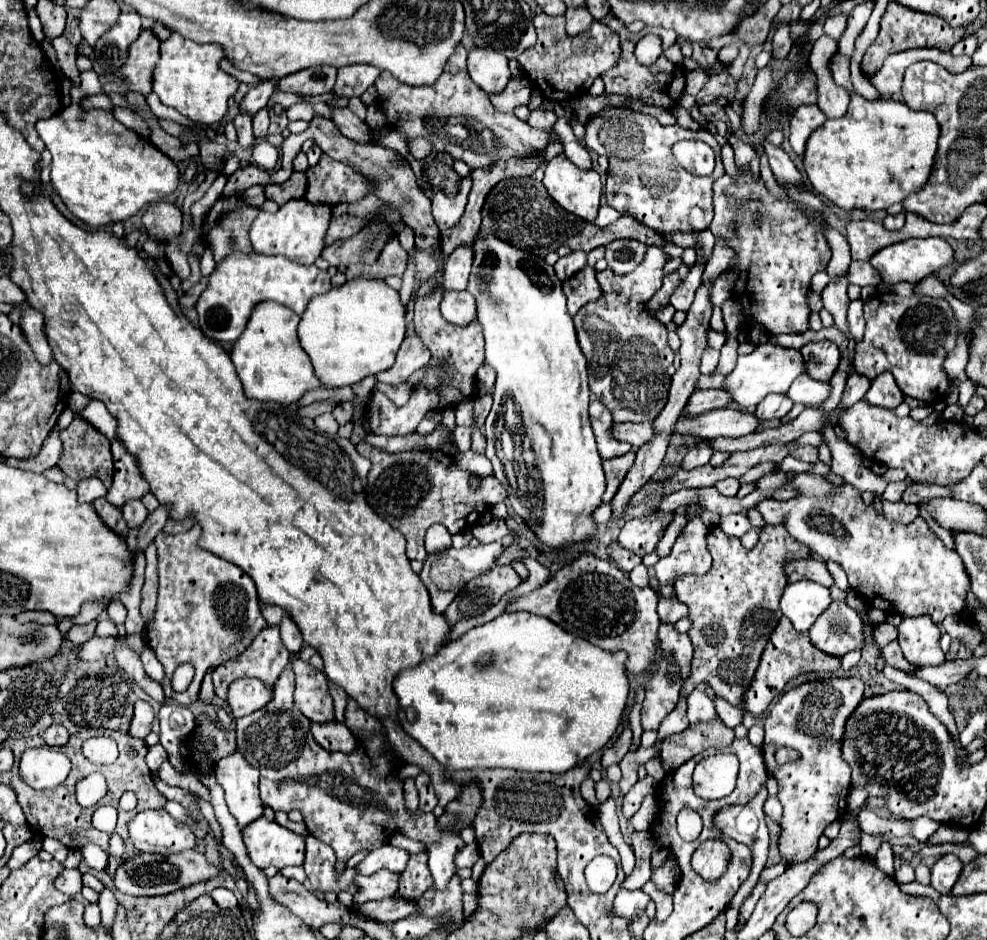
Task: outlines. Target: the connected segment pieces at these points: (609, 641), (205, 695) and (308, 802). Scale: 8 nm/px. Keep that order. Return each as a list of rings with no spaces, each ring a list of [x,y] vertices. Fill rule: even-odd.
[[[582,554],[574,562],[562,566],[558,574],[554,574],[552,580],[542,588],[518,598],[506,610],[542,614],[562,626],[566,632],[576,634],[604,650],[624,650],[628,652],[628,672],[642,674],[656,666],[656,632],[660,626],[656,604],[658,596],[652,588],[638,588],[616,564],[596,558],[594,554]]]
[[[208,670],[208,674],[204,676],[204,680],[202,680],[202,688],[200,688],[200,696],[198,696],[198,700],[202,702],[202,704],[212,704],[212,698],[214,698],[216,694],[214,694],[214,686],[212,686],[212,670]]]
[[[292,654],[290,656],[290,664],[284,668],[284,674],[280,674],[280,678],[278,678],[278,682],[276,682],[276,686],[274,686],[274,698],[272,698],[272,702],[268,702],[268,706],[264,706],[262,710],[258,710],[258,712],[254,712],[254,714],[248,714],[248,716],[244,716],[244,718],[238,718],[236,720],[236,744],[238,744],[238,750],[244,754],[244,758],[252,764],[252,766],[258,766],[258,770],[260,770],[260,798],[262,798],[262,804],[264,806],[270,806],[274,812],[290,812],[290,810],[300,810],[302,812],[302,816],[304,816],[304,822],[306,822],[306,828],[308,828],[308,834],[312,834],[312,836],[316,836],[316,838],[320,838],[320,840],[324,840],[326,844],[330,844],[332,848],[334,848],[334,852],[336,852],[336,872],[338,874],[342,874],[344,872],[344,866],[346,866],[346,862],[358,852],[358,850],[362,850],[362,848],[370,848],[370,850],[374,850],[374,848],[380,848],[382,844],[386,844],[388,842],[388,838],[390,838],[390,834],[392,832],[402,832],[402,834],[406,834],[408,838],[414,838],[414,840],[420,840],[420,842],[424,842],[426,844],[426,848],[428,848],[428,858],[430,858],[430,874],[432,874],[432,878],[434,878],[434,886],[438,888],[438,890],[444,890],[444,886],[448,886],[448,882],[450,882],[450,878],[452,878],[452,874],[456,872],[456,866],[454,866],[454,854],[464,846],[464,842],[462,842],[462,838],[458,836],[458,834],[452,834],[452,830],[436,830],[436,816],[434,814],[424,814],[424,812],[416,812],[416,814],[410,814],[406,808],[404,808],[404,792],[402,792],[402,780],[398,778],[398,772],[396,772],[396,768],[392,766],[392,770],[390,770],[390,766],[388,766],[388,762],[382,758],[382,754],[380,754],[380,750],[376,750],[376,754],[374,752],[370,752],[370,750],[366,750],[366,744],[380,744],[380,740],[372,740],[372,742],[360,742],[360,758],[354,758],[354,756],[350,756],[350,754],[344,754],[344,752],[330,752],[330,750],[324,750],[316,740],[314,740],[314,736],[312,736],[312,730],[310,730],[310,726],[312,726],[312,722],[294,706],[294,700],[292,700],[292,692],[294,692],[294,674],[292,674],[292,658],[294,658],[296,654]]]

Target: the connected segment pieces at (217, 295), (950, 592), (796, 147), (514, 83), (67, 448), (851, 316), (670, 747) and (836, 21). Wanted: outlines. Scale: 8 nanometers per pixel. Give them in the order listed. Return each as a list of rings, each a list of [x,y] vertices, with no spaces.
[[[240,252],[230,254],[224,258],[214,272],[210,274],[208,288],[202,292],[196,312],[200,318],[200,330],[214,338],[214,340],[228,340],[236,342],[248,324],[248,318],[256,304],[264,300],[274,300],[278,304],[288,306],[296,314],[304,314],[308,300],[314,294],[324,294],[332,288],[330,276],[324,270],[312,266],[294,264],[282,256],[264,256],[264,254],[250,254],[244,256]]]
[[[850,484],[832,498],[798,496],[788,502],[766,498],[756,504],[756,510],[764,524],[776,526],[776,522],[784,522],[786,530],[822,560],[838,562],[850,586],[866,598],[868,606],[900,616],[928,614],[936,624],[966,606],[964,596],[970,580],[960,556],[948,550],[920,516],[908,526],[888,522],[884,516],[876,516],[872,506],[866,508],[860,492]]]
[[[800,106],[790,118],[790,146],[798,156],[804,156],[804,146],[810,134],[826,122],[826,116],[818,106]]]
[[[512,78],[504,92],[490,96],[492,104],[500,112],[514,112],[518,106],[528,106],[530,102],[530,78]]]
[[[72,394],[70,396],[70,408],[72,408],[72,412],[74,412],[74,420],[72,420],[72,424],[68,426],[68,428],[64,428],[62,432],[60,432],[60,438],[62,438],[62,442],[64,442],[64,450],[62,450],[62,458],[60,458],[60,462],[58,462],[58,466],[60,466],[60,470],[66,474],[66,476],[70,476],[72,480],[82,480],[82,478],[90,478],[90,476],[96,476],[96,478],[100,478],[102,482],[104,482],[104,486],[106,488],[110,488],[110,484],[112,484],[112,474],[114,474],[114,464],[112,464],[112,454],[110,454],[110,440],[102,434],[102,432],[98,432],[90,422],[86,422],[84,418],[82,418],[82,410],[86,408],[90,404],[90,398],[86,398],[84,394]]]
[[[854,300],[854,302],[850,302],[850,308],[848,308],[848,330],[850,330],[854,342],[860,342],[860,338],[864,336],[862,300]]]
[[[720,718],[712,722],[690,724],[684,732],[662,740],[662,766],[666,772],[674,772],[678,766],[706,748],[724,748],[732,744],[732,740],[734,730],[728,728]]]
[[[836,14],[832,18],[826,18],[826,24],[824,24],[824,34],[828,34],[830,38],[834,38],[838,42],[838,38],[844,34],[846,30],[846,24],[848,24],[848,16],[846,14]]]

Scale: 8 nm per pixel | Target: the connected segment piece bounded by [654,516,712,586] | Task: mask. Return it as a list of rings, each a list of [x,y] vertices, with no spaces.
[[[694,516],[680,532],[672,552],[661,558],[654,566],[660,584],[672,586],[675,577],[682,574],[702,576],[708,572],[712,558],[708,558],[706,534],[708,528],[700,522],[698,516]]]

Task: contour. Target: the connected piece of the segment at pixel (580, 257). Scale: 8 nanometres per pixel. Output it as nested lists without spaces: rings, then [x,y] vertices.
[[[578,250],[578,252],[570,252],[568,256],[562,256],[558,258],[558,262],[554,264],[554,270],[556,270],[556,276],[560,280],[566,280],[570,278],[572,274],[576,274],[578,270],[582,270],[586,266],[586,260],[588,260],[588,254]]]

